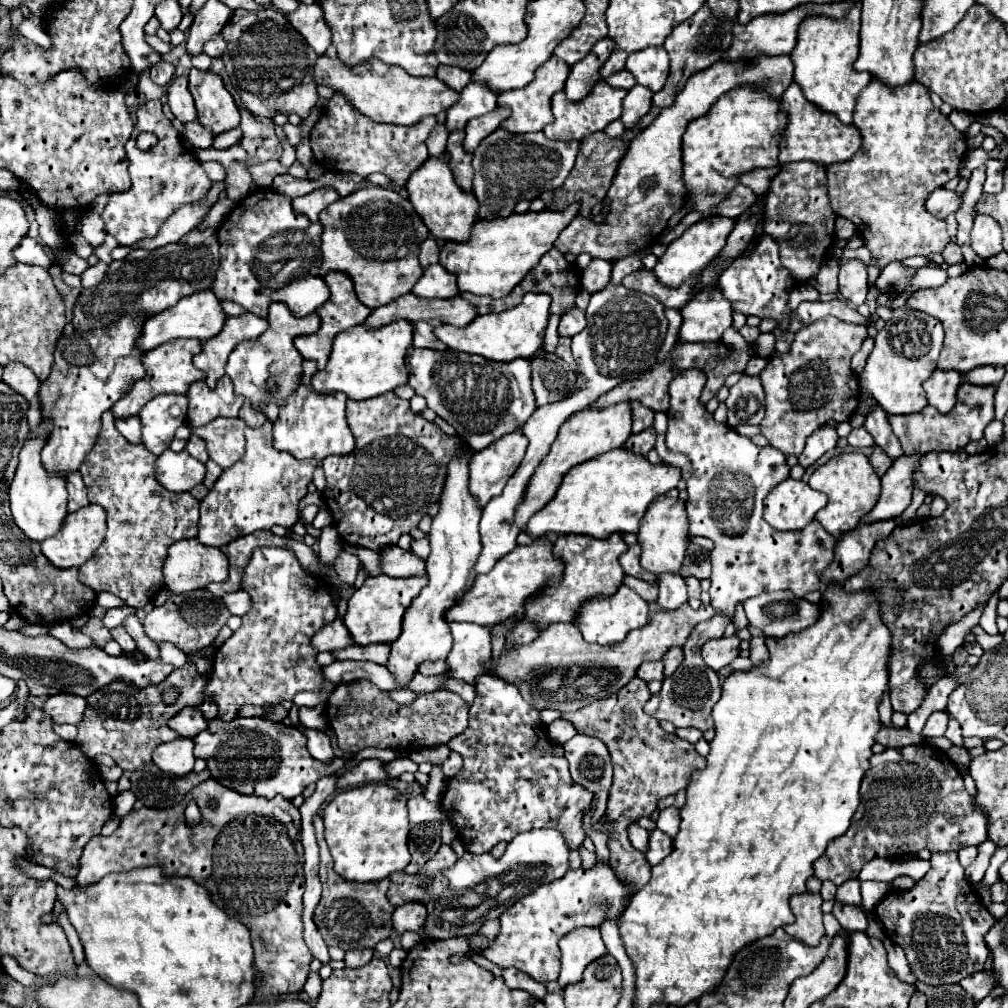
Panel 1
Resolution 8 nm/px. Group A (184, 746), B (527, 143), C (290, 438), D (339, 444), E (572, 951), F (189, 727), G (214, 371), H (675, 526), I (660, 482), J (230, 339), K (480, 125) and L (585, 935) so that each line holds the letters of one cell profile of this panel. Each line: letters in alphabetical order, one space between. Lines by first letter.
A
B
C D
E L
F
G J
H
I
K

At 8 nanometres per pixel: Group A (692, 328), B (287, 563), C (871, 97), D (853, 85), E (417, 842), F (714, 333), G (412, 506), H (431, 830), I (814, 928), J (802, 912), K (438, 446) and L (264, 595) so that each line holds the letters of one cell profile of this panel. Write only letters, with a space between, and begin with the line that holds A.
A F
B L
C
D
E H
G K
I J

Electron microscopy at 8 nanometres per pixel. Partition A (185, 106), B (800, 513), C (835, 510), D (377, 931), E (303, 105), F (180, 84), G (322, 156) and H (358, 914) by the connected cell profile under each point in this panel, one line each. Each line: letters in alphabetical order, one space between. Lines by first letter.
A F
B
C
D H
E
G

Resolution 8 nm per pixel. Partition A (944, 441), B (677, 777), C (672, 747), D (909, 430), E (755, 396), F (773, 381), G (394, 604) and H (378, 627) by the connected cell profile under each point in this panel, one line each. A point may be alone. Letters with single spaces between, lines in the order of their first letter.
A D
B C
E
F
G H

